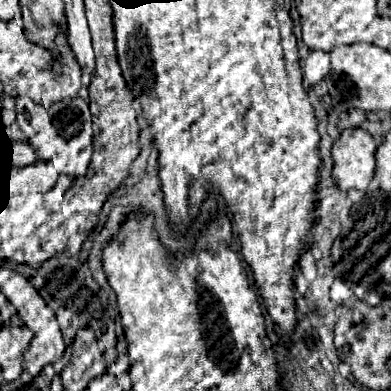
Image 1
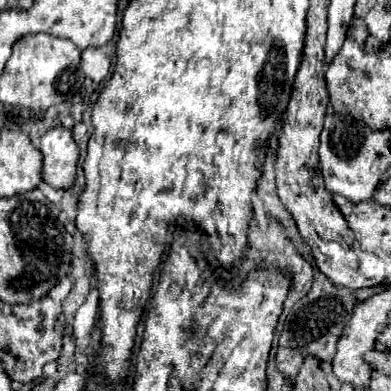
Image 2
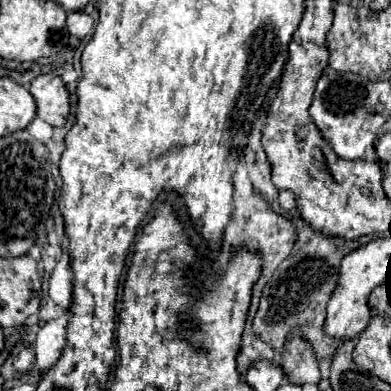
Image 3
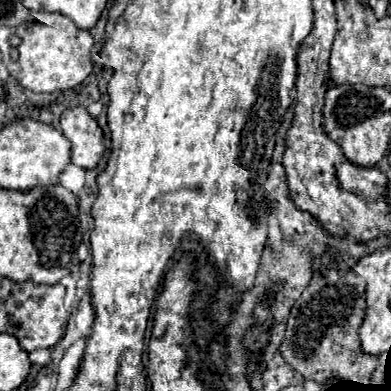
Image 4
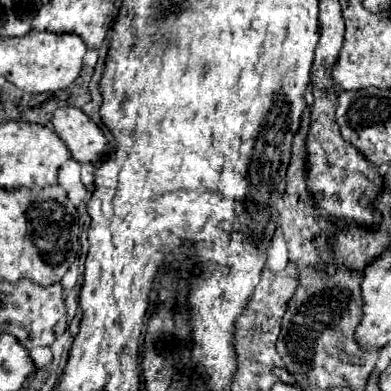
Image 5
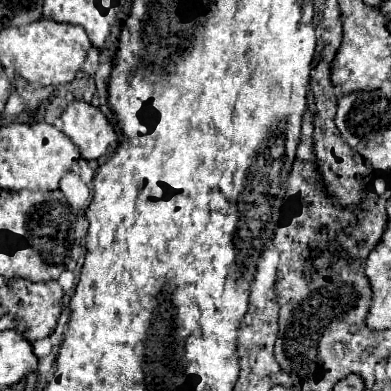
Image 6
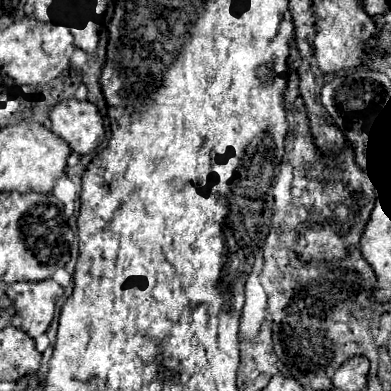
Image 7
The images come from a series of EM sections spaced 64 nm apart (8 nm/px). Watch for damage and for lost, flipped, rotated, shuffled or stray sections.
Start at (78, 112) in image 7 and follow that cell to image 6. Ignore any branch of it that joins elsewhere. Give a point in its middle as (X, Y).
(87, 126)

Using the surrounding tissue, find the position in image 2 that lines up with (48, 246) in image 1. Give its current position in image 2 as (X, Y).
(343, 275)

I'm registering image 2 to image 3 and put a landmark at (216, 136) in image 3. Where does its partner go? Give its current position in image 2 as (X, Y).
(233, 187)

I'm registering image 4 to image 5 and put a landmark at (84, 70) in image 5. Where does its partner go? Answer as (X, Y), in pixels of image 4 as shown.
(93, 70)

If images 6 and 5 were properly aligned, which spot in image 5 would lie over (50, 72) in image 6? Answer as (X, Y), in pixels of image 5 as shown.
(46, 81)

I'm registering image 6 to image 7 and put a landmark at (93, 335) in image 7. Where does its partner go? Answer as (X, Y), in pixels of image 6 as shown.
(96, 340)

